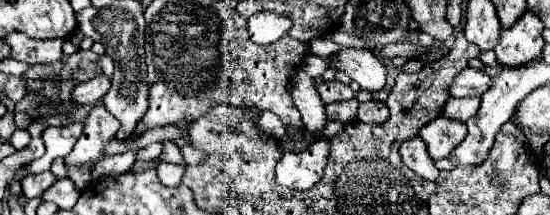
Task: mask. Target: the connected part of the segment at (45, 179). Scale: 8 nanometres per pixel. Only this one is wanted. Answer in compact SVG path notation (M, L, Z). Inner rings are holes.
M42 172L42 174L30 174L22 178L22 190L26 194L26 198L36 198L42 196L42 192L52 186L58 178L52 172Z

